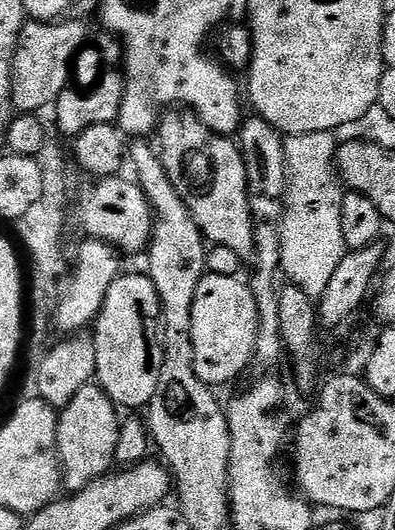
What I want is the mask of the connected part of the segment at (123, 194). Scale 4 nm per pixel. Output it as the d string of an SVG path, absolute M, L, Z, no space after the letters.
M123 177L100 178L96 182L87 180L79 190L79 220L87 233L84 235L90 236L94 241L108 242L124 255L139 254L142 250L144 253L151 244L155 215L152 214L151 204L138 181Z

